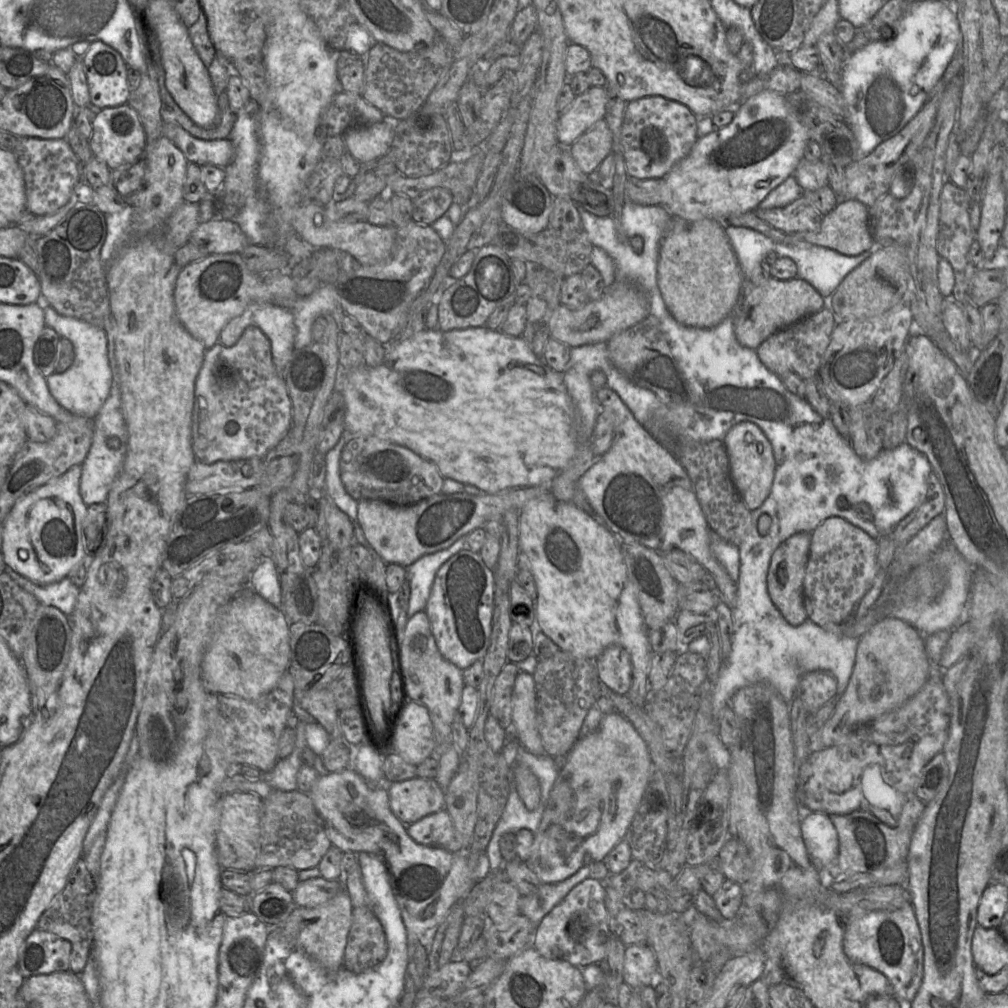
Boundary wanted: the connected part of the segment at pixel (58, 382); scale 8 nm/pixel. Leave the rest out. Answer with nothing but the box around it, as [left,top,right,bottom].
[43,305,111,420]

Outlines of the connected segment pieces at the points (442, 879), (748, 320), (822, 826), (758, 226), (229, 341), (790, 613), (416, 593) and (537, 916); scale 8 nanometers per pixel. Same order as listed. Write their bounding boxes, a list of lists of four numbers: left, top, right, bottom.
[[308,767,490,985],[734,277,824,350],[801,812,838,870],[722,200,875,256],[218,304,297,374],[767,532,811,626],[406,535,468,618],[520,865,590,925]]

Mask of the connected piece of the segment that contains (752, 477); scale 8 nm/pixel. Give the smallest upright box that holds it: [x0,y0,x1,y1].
[723,421,775,511]

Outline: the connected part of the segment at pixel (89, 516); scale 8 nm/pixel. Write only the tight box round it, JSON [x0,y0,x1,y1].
[83,503,107,556]

